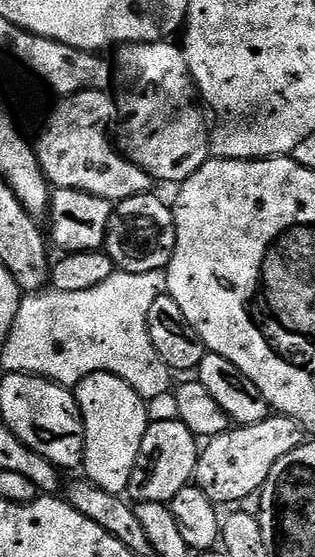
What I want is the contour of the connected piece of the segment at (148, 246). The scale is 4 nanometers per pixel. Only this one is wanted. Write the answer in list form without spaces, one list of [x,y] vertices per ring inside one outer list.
[[[156,192],[130,196],[130,200],[122,200],[115,203],[108,231],[104,237],[103,251],[110,256],[110,260],[115,264],[117,270],[126,272],[158,272],[167,271],[170,260],[174,256],[176,247],[176,221],[172,215],[171,205],[156,195]]]

